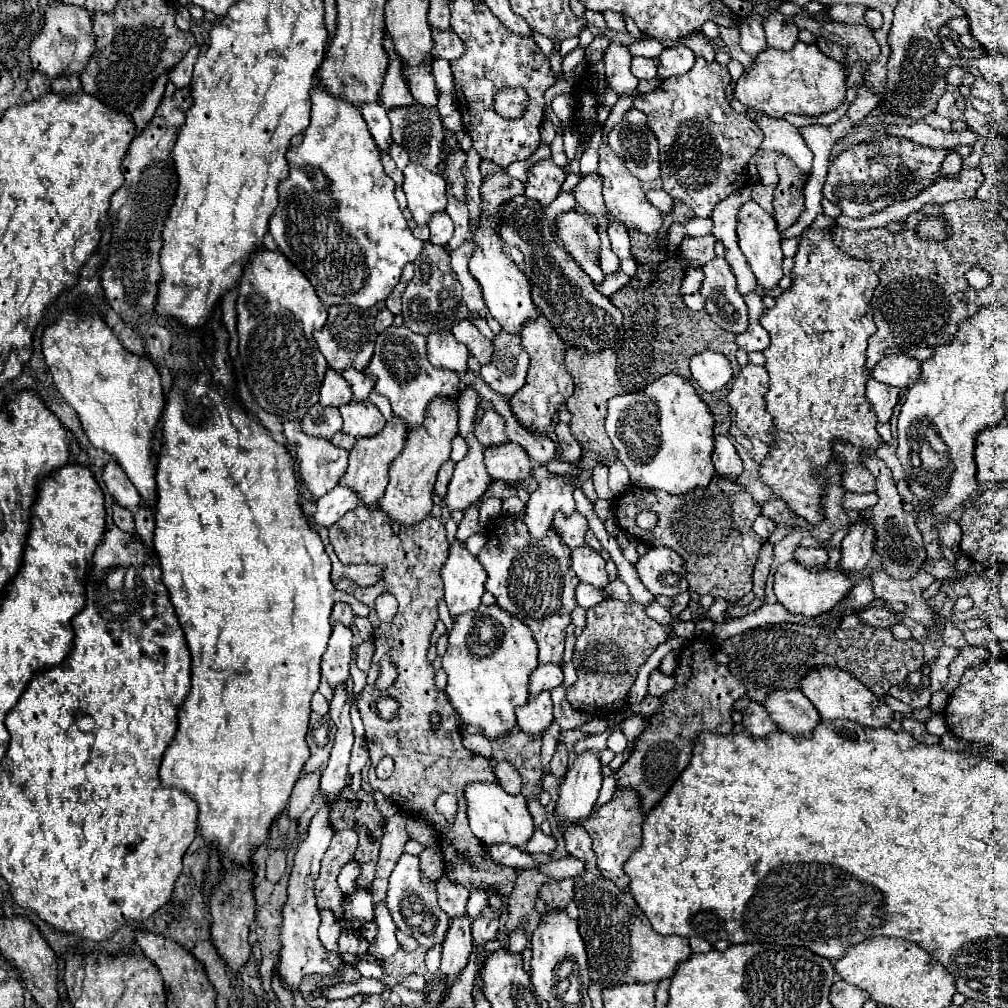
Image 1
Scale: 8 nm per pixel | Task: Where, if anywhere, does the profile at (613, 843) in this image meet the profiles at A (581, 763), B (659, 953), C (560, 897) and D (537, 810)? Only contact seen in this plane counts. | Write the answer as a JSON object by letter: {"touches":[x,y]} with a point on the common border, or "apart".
{"A":{"touches":[586,816]},"B":{"touches":[596,864]},"C":"apart","D":"apart"}

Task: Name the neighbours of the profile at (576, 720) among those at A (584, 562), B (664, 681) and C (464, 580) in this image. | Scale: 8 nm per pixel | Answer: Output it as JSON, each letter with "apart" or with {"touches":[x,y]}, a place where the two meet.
{"A":"apart","B":"apart","C":"apart"}

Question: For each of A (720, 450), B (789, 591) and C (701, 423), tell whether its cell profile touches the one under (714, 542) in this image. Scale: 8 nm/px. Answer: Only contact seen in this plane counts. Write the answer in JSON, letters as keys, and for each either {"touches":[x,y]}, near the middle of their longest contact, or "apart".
{"A":{"touches":[725,476]},"B":"apart","C":{"touches":[673,493]}}

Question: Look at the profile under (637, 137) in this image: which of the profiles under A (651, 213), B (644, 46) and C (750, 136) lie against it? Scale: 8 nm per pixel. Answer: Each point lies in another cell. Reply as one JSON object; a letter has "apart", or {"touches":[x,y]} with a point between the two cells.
{"A":{"touches":[626,165]},"B":"apart","C":{"touches":[657,146]}}

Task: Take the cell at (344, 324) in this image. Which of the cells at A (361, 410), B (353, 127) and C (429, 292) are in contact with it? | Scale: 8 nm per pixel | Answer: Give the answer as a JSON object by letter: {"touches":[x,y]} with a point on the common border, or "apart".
{"A":"apart","B":{"touches":[349,303]},"C":"apart"}

